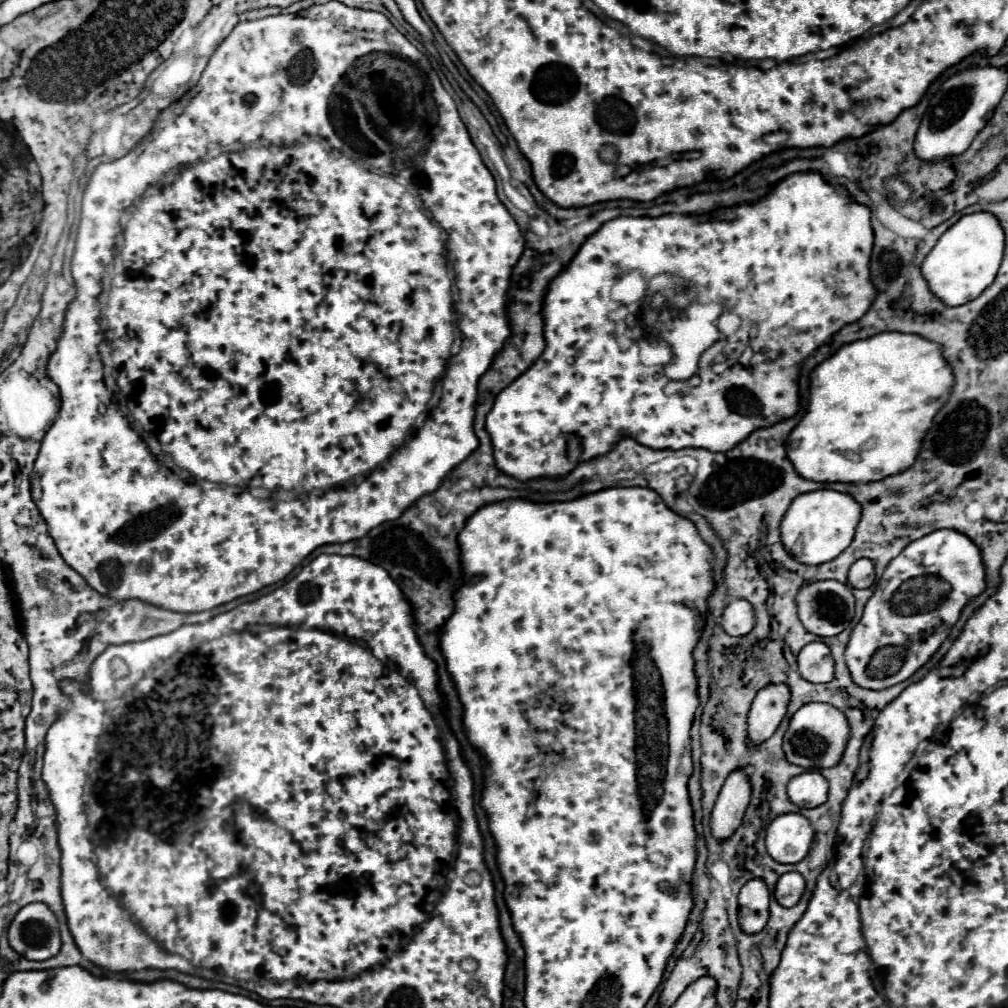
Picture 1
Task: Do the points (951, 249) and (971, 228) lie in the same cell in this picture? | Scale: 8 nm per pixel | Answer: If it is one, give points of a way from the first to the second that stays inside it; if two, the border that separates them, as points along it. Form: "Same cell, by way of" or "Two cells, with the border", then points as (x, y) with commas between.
Same cell, by way of (959, 235)

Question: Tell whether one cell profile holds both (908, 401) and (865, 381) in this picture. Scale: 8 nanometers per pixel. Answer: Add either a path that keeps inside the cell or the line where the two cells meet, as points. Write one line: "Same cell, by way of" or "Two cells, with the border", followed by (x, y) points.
Same cell, by way of (884, 406)

